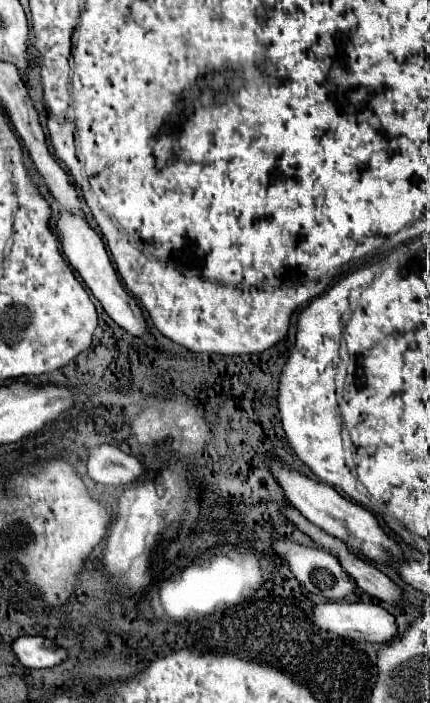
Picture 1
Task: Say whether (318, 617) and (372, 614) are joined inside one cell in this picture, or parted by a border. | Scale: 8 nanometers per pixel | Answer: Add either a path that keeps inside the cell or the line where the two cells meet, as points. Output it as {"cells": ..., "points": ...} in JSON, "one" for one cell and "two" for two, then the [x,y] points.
{"cells":"one","points":[[355,623]]}

